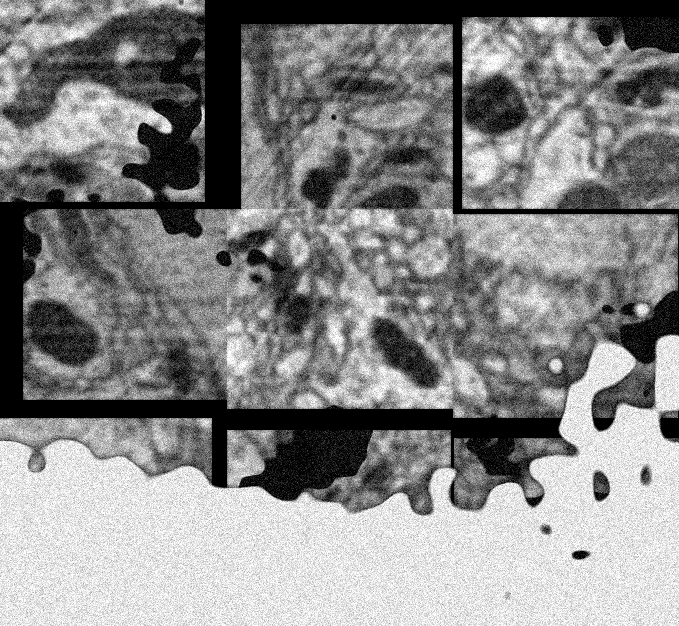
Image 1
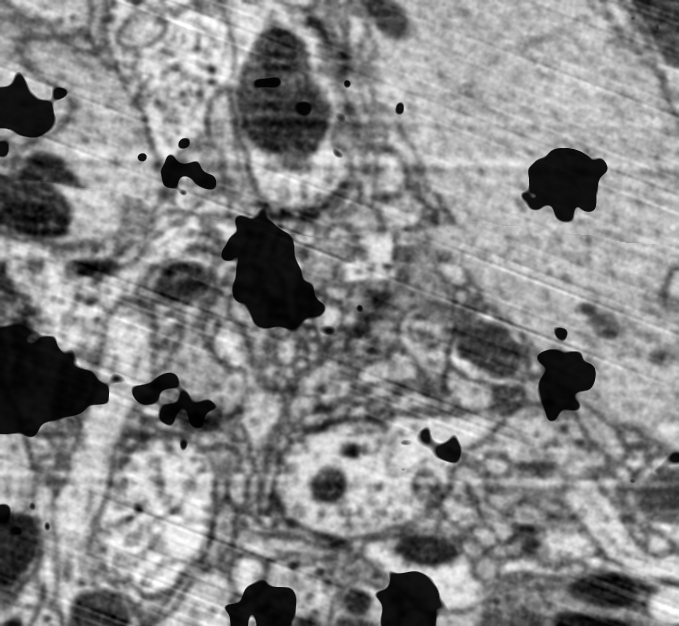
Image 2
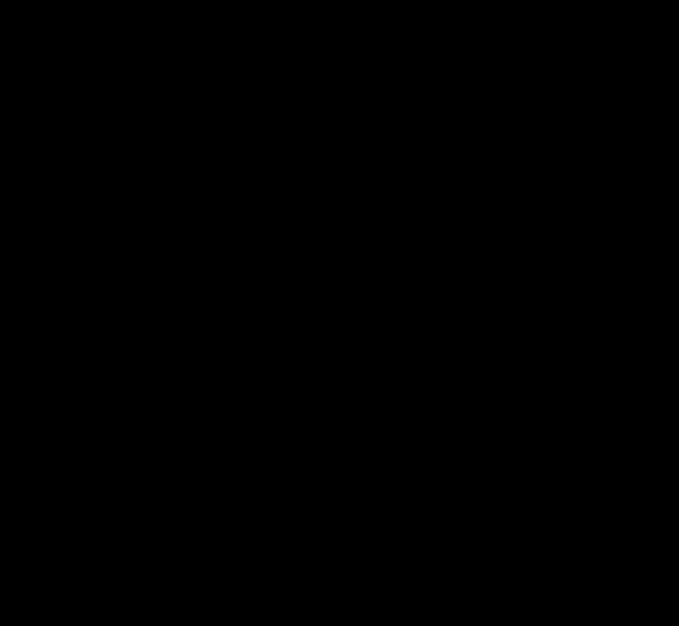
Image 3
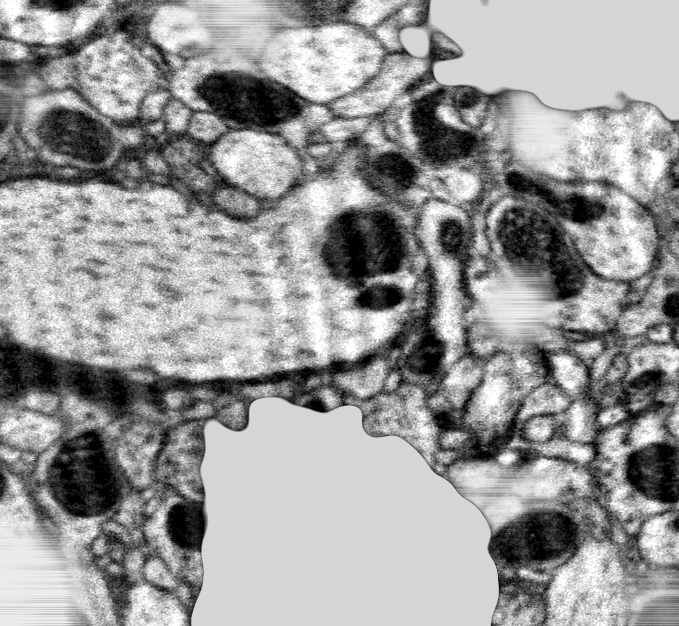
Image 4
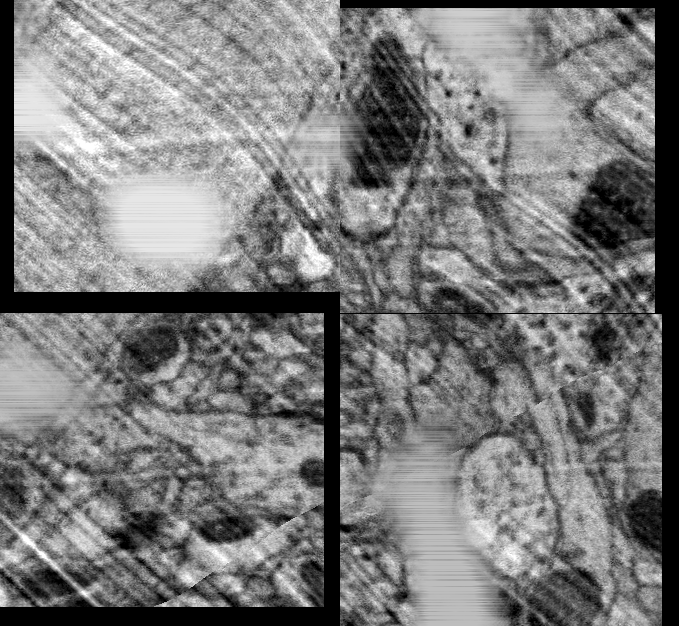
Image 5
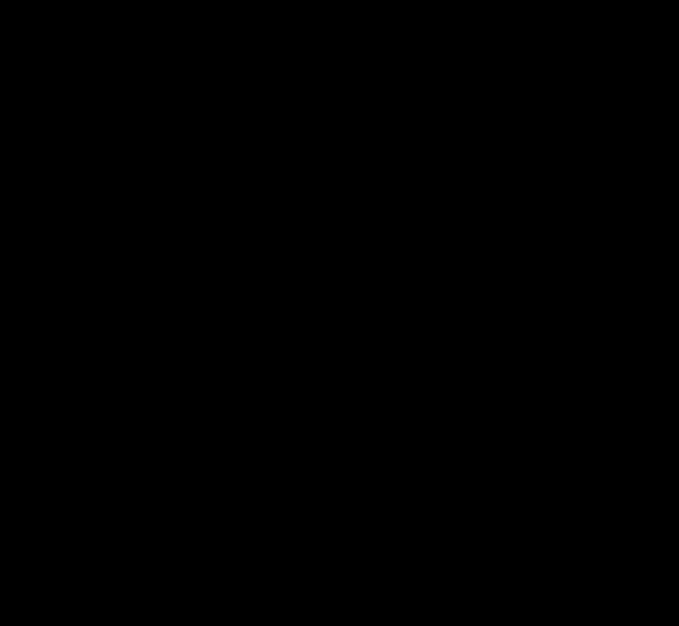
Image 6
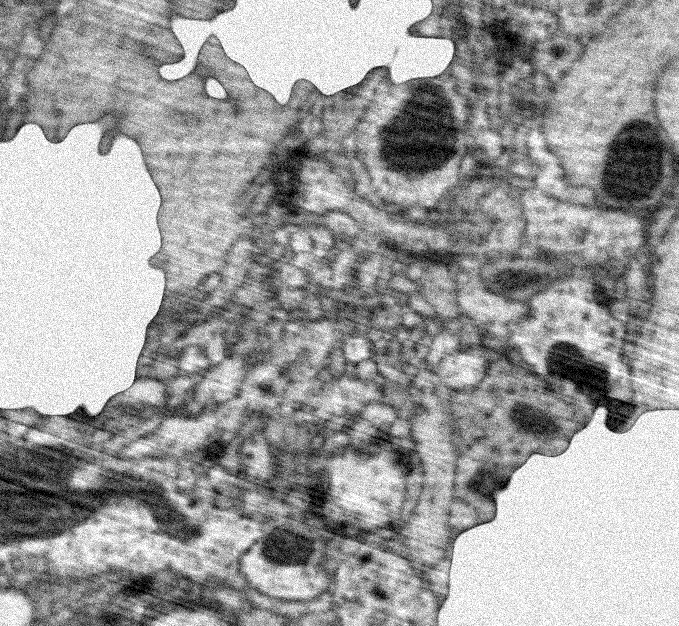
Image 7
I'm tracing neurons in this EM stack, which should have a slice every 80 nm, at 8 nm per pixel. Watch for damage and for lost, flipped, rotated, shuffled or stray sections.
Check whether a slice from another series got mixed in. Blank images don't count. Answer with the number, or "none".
4

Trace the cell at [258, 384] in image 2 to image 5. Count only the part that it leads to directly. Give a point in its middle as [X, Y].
[367, 584]

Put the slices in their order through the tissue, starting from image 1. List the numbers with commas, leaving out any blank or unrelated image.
1, 7, 5, 2

